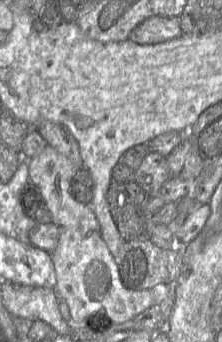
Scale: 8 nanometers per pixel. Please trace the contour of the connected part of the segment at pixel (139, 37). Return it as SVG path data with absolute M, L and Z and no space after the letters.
M152 16L135 27L129 39L141 45L158 44L183 34L179 16Z

